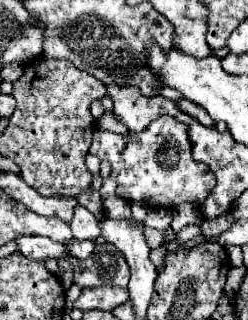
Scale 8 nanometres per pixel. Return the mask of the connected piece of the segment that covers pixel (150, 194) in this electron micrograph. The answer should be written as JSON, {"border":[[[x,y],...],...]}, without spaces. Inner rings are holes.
{"border":[[[172,116],[156,118],[142,132],[116,134],[96,130],[90,154],[98,156],[100,160],[108,160],[112,164],[110,178],[114,178],[118,184],[116,196],[120,196],[126,202],[140,202],[148,208],[172,210],[182,202],[200,206],[216,186],[212,170],[206,168],[206,164],[192,160],[188,128],[172,120]]]}

